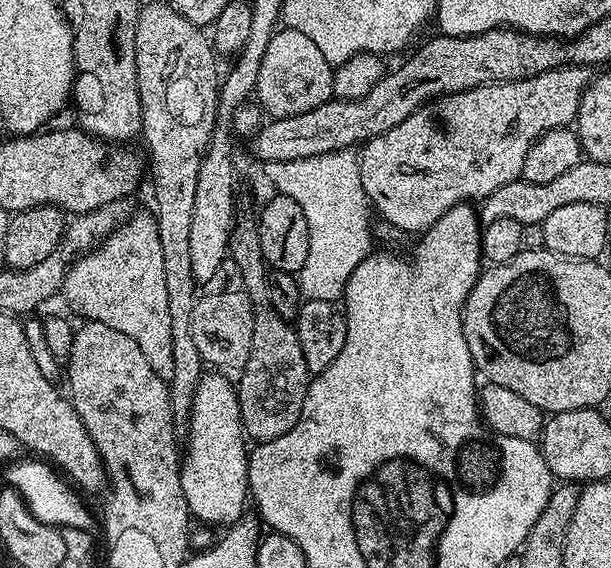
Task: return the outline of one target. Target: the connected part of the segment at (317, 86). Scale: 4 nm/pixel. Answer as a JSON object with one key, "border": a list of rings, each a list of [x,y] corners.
{"border":[[[288,28],[278,29],[263,52],[263,64],[259,64],[259,80],[255,91],[256,101],[261,101],[270,119],[295,116],[311,112],[334,97],[333,71],[328,60],[315,48],[315,43],[303,32]]]}

